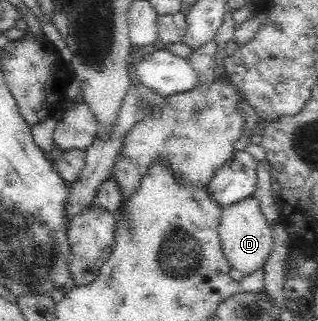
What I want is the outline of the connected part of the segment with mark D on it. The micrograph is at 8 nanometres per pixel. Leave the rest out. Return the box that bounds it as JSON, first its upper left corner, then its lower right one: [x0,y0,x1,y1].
[219,196,273,275]

